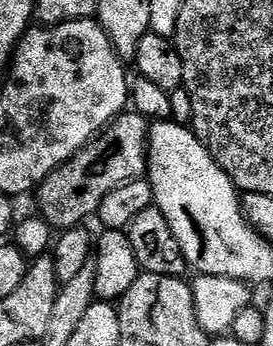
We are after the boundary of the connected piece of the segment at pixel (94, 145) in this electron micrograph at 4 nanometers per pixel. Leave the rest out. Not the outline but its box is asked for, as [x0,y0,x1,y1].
[33,110,149,230]

